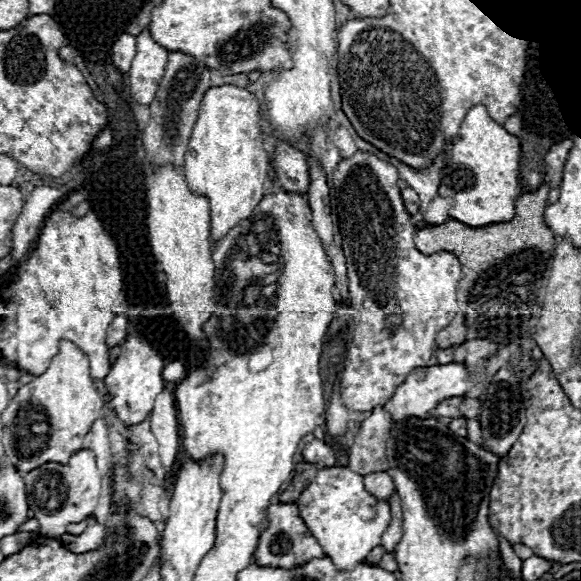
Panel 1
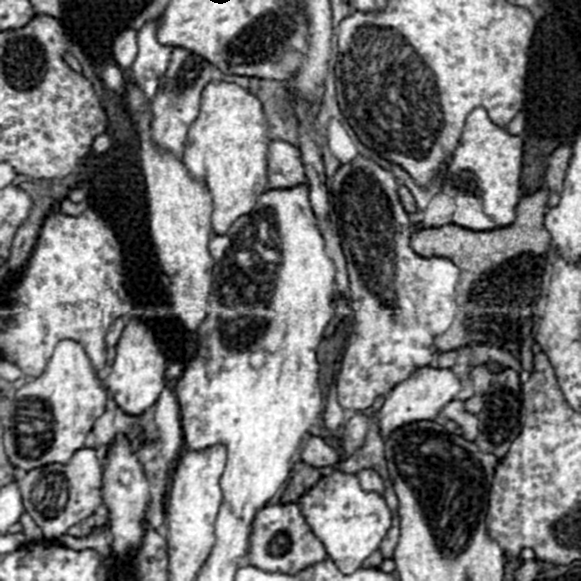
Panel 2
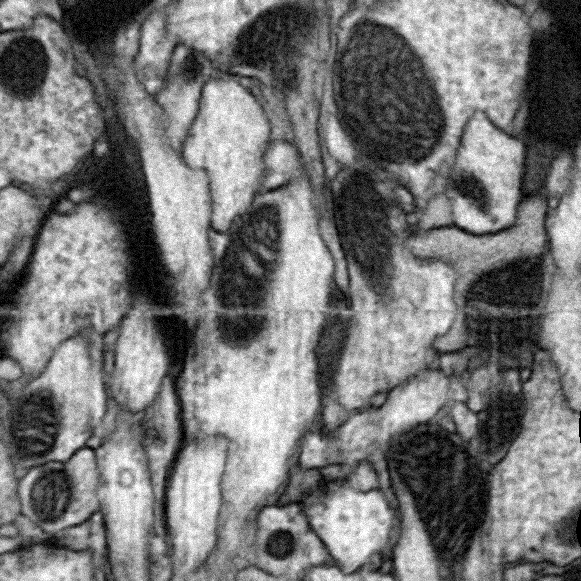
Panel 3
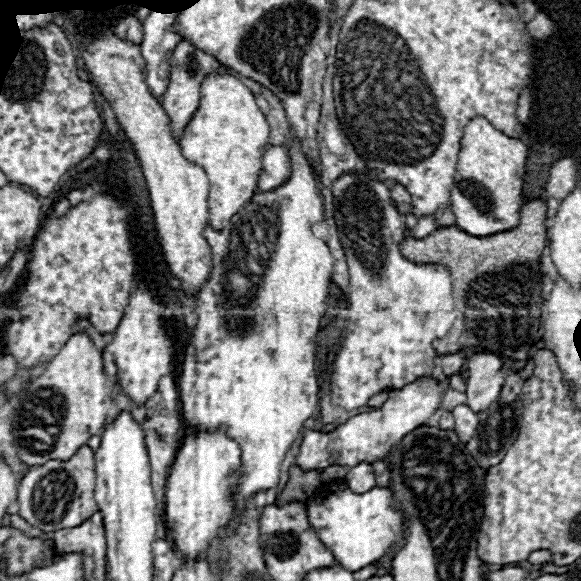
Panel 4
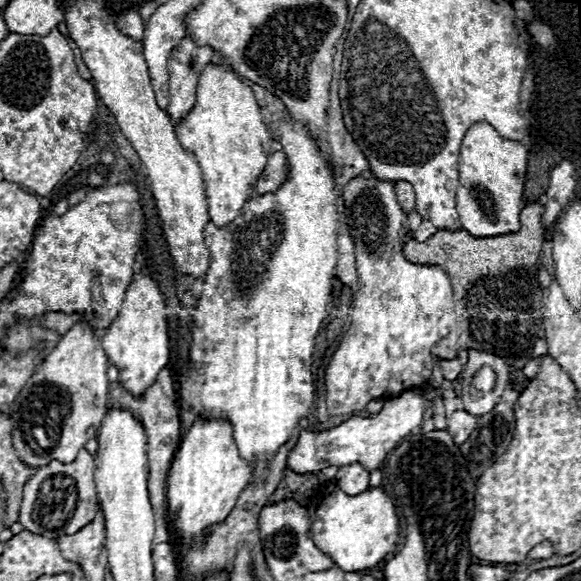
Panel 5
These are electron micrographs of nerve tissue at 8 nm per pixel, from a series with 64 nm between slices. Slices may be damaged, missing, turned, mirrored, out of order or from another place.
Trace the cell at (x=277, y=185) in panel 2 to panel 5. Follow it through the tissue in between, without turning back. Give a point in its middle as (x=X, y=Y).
(x=276, y=173)

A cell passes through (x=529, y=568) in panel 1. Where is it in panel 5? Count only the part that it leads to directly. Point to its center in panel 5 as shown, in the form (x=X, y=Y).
(x=487, y=578)

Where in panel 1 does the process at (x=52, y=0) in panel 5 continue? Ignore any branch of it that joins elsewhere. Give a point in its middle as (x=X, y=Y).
(x=7, y=12)

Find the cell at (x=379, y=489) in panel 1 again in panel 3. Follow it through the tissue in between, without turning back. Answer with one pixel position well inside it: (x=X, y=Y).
(x=365, y=478)

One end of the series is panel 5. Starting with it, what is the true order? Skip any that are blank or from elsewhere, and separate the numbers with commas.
5, 4, 3, 2, 1

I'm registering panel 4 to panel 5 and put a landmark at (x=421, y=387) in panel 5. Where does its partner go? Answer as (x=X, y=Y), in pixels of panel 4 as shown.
(x=424, y=384)

